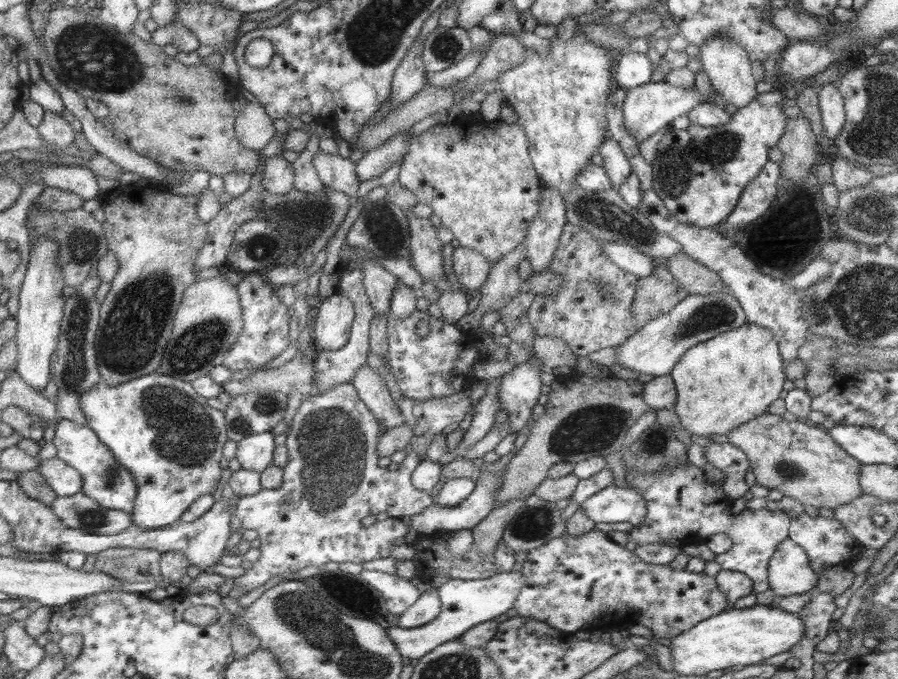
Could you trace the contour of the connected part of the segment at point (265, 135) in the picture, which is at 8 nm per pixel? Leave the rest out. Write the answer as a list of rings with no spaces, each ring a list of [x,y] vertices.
[[[255,99],[246,101],[235,113],[234,133],[243,148],[260,151],[276,133],[272,118]]]

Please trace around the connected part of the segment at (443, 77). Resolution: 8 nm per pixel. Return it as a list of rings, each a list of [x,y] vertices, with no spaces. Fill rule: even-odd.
[[[482,48],[471,50],[463,60],[451,64],[439,72],[426,72],[424,83],[429,87],[445,88],[467,78],[481,64],[483,58]]]

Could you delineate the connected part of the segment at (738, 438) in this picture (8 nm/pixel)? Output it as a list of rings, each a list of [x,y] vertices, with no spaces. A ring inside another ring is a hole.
[[[761,414],[726,432],[729,444],[745,453],[749,466],[754,474],[754,482],[768,489],[779,490],[785,496],[791,496],[801,505],[815,508],[830,508],[845,504],[862,493],[857,482],[860,462],[849,456],[827,432],[815,424],[804,420],[787,421],[781,415]]]

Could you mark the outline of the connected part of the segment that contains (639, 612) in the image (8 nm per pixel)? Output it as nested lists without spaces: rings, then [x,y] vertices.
[[[597,529],[579,537],[563,534],[526,553],[520,571],[524,584],[513,607],[519,616],[543,622],[555,631],[560,630],[566,634],[580,630],[602,632],[610,627],[627,629],[627,626],[638,623],[646,626],[653,638],[666,642],[701,620],[719,614],[727,606],[728,600],[717,590],[714,577],[703,572],[674,570],[669,565],[647,564],[639,560],[630,546],[615,544]]]

